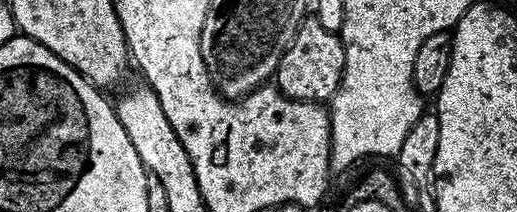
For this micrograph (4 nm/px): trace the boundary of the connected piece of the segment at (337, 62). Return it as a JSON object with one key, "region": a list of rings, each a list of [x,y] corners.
{"region":[[[315,18],[305,19],[294,42],[276,67],[275,87],[292,100],[328,102],[340,88],[344,78],[344,42],[339,35],[326,30]]]}

